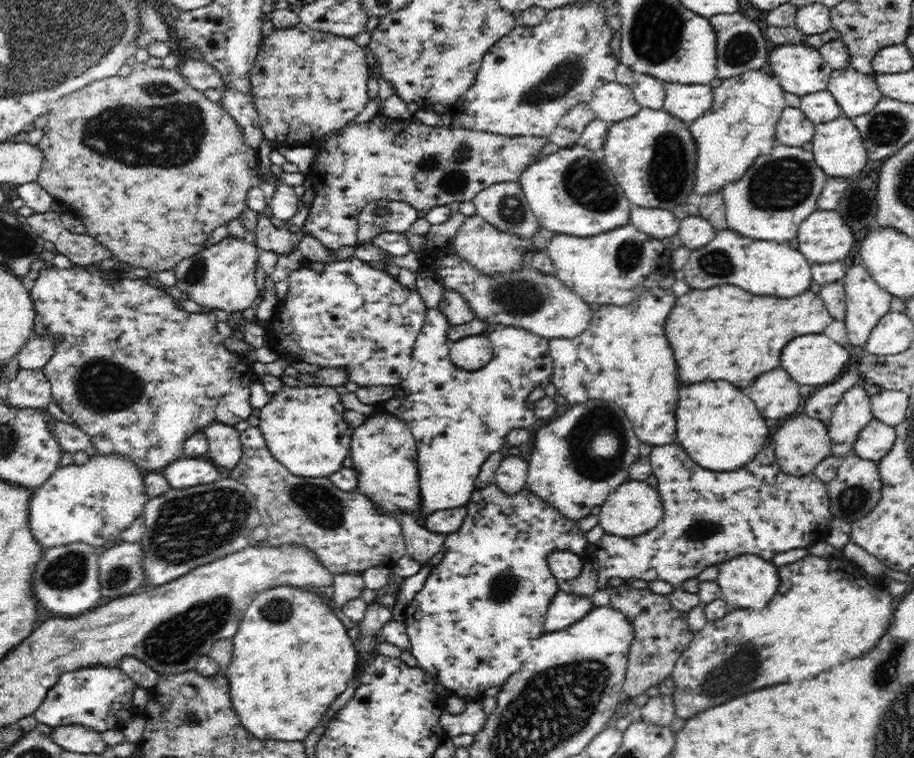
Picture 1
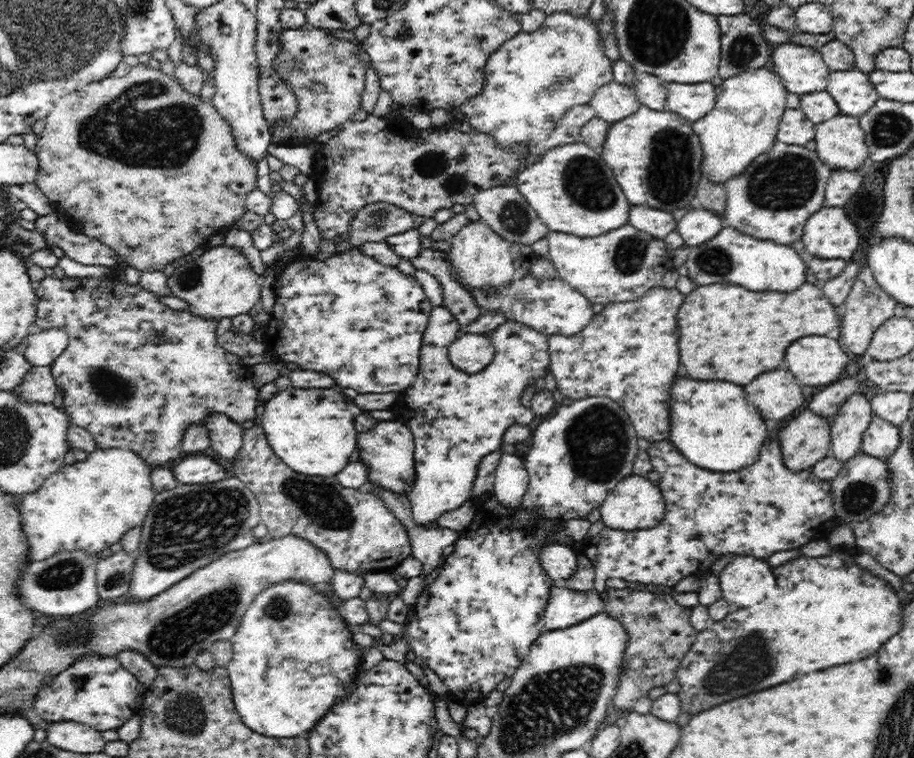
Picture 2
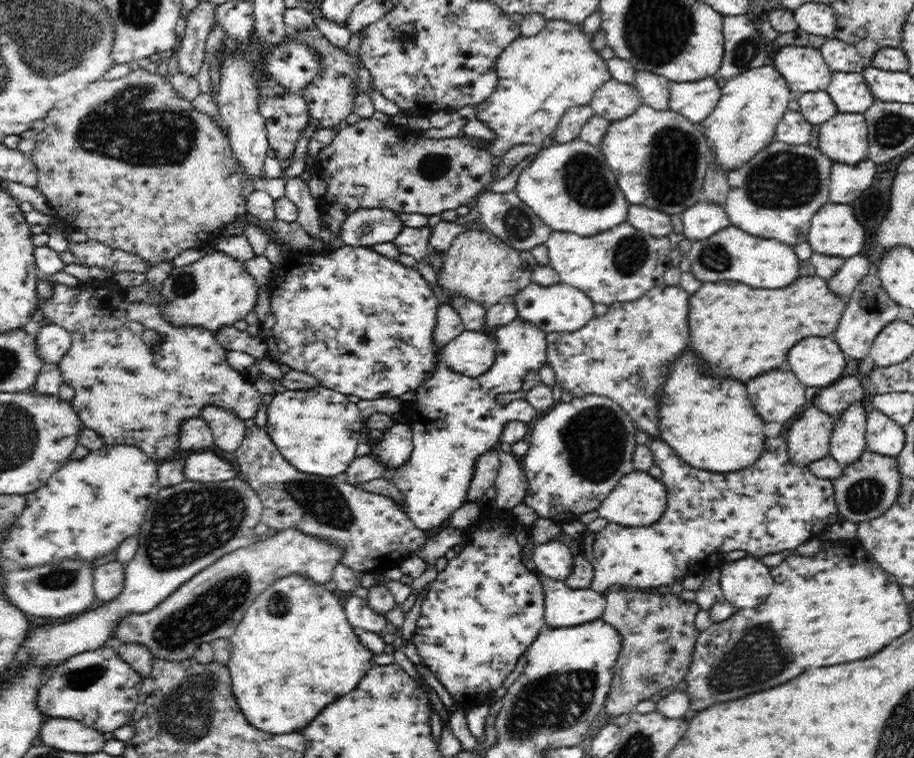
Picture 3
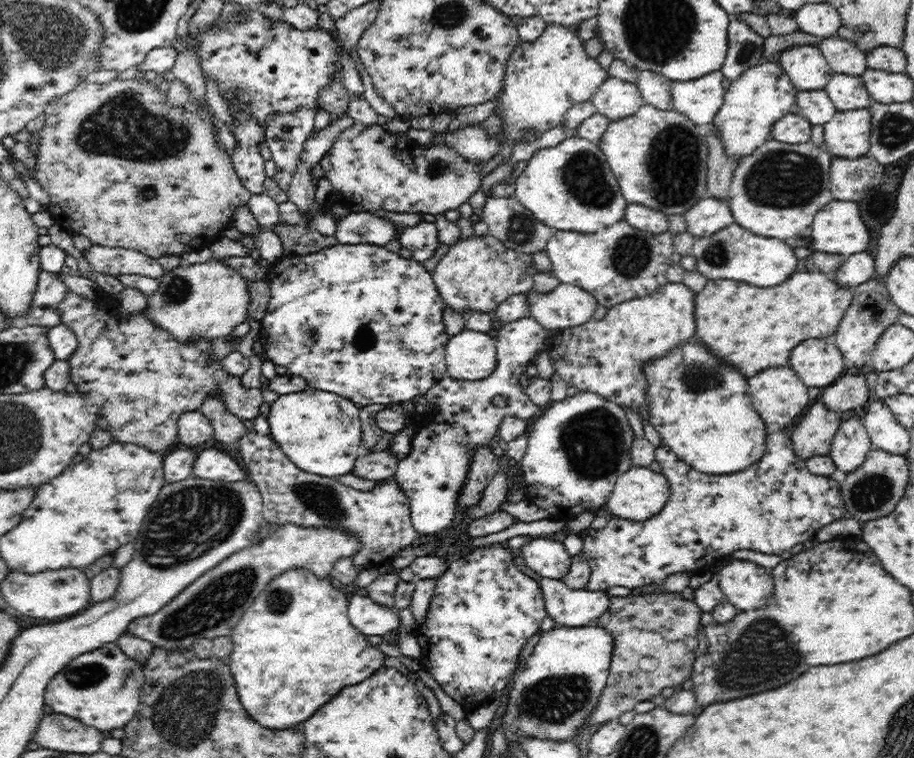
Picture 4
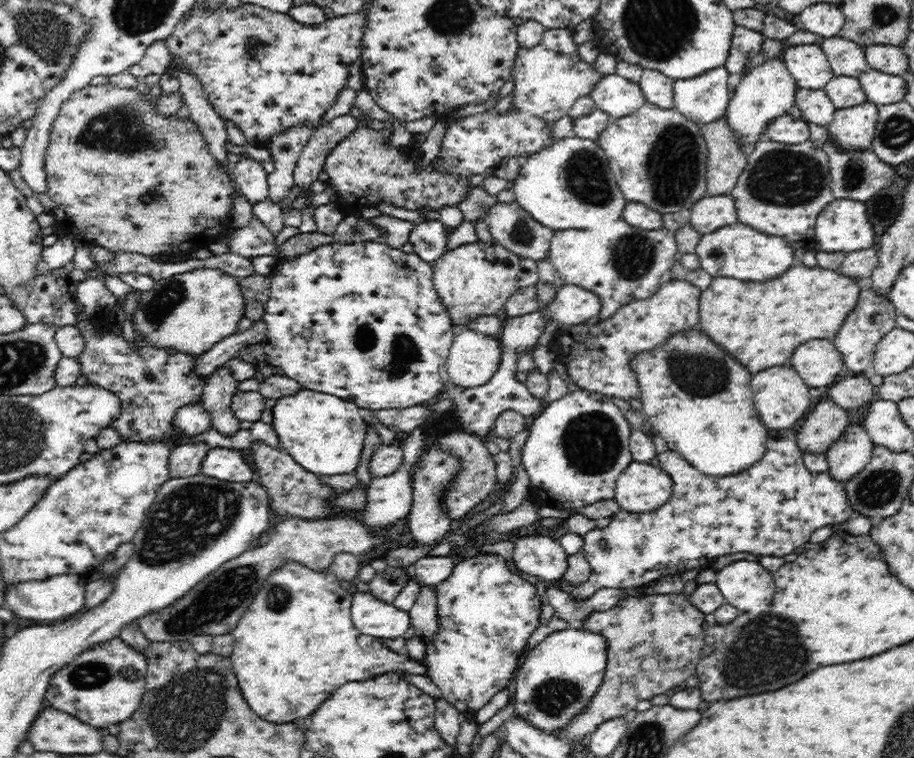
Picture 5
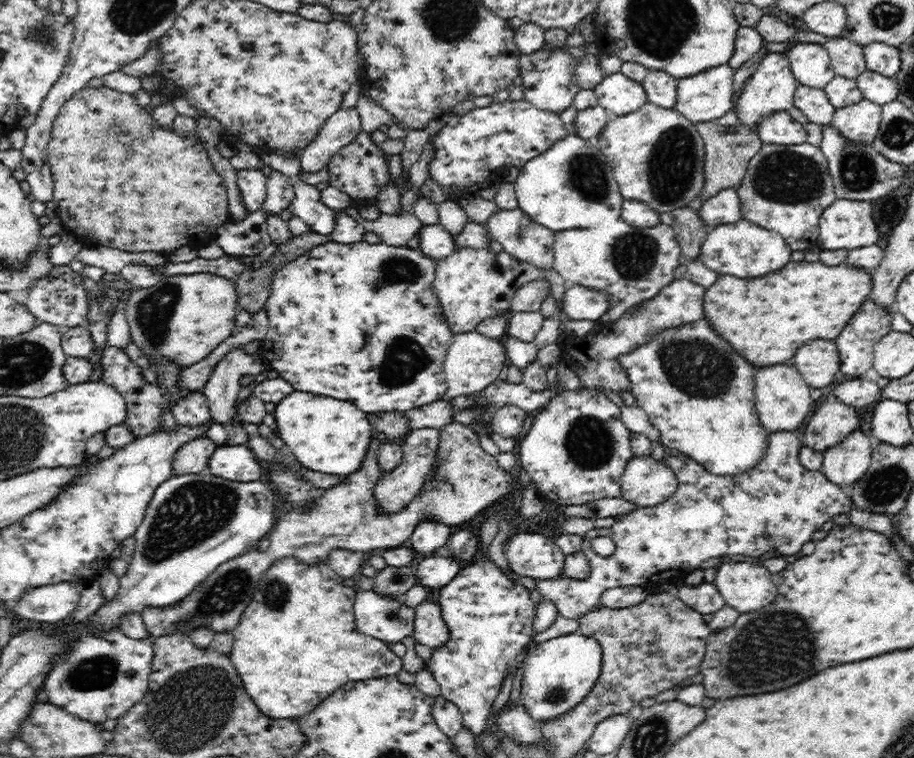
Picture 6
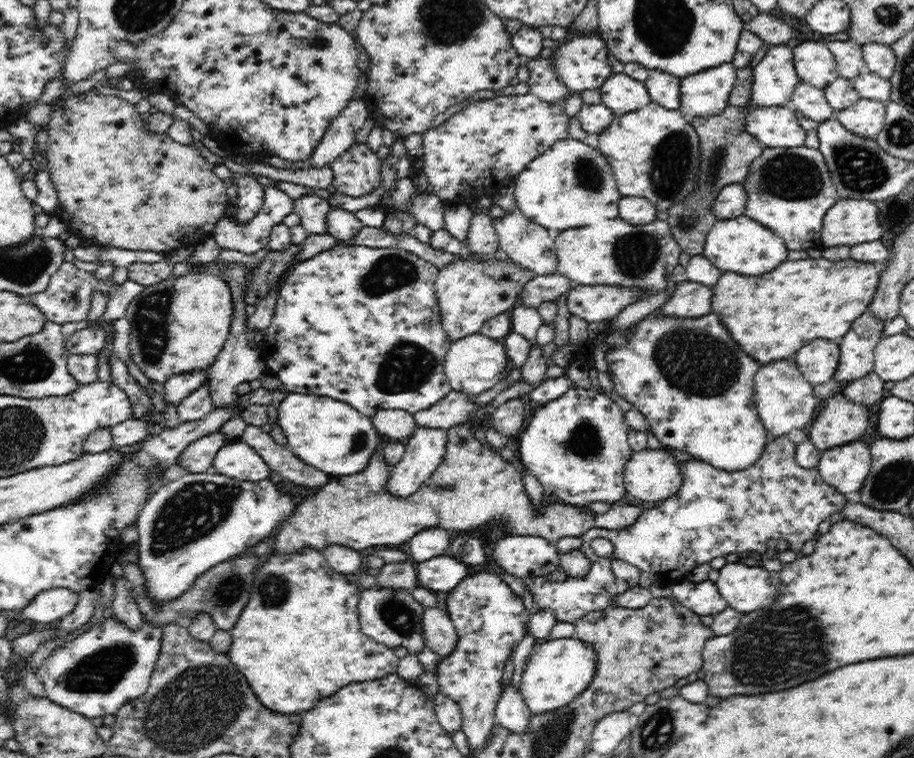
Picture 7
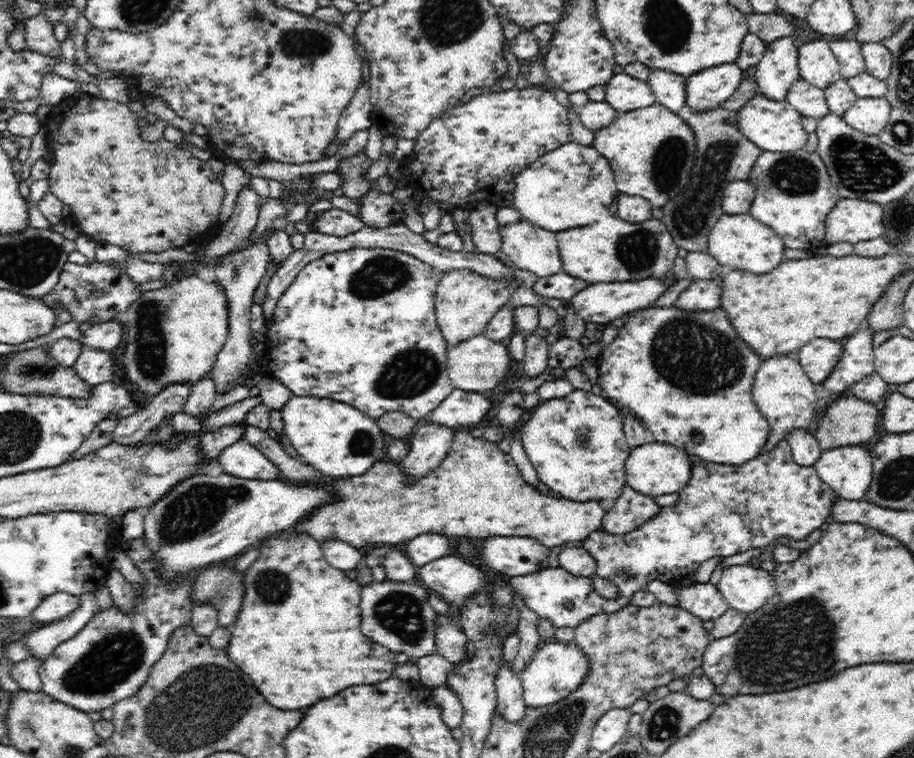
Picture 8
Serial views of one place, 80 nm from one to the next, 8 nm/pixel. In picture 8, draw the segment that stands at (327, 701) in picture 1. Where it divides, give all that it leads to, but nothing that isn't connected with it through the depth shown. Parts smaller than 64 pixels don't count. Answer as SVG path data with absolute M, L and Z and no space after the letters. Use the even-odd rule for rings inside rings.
M293 529L280 531L275 536L270 536L268 539L260 541L256 547L258 548L258 558L244 570L242 576L242 579L244 579L244 600L242 600L241 611L239 612L240 624L238 626L235 624L230 628L232 636L225 652L232 663L240 666L248 674L248 678L252 678L252 682L258 688L258 692L272 706L280 710L300 710L300 708L312 706L312 704L316 704L316 702L320 702L324 698L332 698L338 692L350 688L350 686L360 686L360 684L376 685L393 677L393 672L398 665L396 661L397 654L376 642L372 642L372 640L368 640L360 632L360 608L358 608L358 604L361 601L362 582L355 575L347 574L343 570L334 568L326 560L320 542L305 532L293 532Z

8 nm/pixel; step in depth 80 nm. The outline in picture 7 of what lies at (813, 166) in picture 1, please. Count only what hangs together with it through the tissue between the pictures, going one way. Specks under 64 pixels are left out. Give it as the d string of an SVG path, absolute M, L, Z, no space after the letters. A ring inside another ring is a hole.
M765 148L743 183L748 194L746 216L773 230L788 250L820 247L826 212L839 200L829 169L819 150L800 148Z

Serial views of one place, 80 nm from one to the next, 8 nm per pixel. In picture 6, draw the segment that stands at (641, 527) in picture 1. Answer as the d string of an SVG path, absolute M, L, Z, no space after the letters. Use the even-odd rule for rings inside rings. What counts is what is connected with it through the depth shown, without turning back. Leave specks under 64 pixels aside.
M651 454L636 456L628 461L620 477L621 496L628 502L642 507L652 507L668 500L677 489L676 473L665 463L664 459L656 459Z

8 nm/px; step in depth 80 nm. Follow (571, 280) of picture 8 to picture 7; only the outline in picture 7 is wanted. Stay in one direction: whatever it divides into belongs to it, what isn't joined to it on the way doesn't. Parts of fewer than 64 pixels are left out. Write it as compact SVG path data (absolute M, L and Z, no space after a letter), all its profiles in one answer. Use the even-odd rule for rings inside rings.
M559 273L536 276L523 286L522 304L536 308L542 302L556 301L561 296L567 296L576 286L578 284Z

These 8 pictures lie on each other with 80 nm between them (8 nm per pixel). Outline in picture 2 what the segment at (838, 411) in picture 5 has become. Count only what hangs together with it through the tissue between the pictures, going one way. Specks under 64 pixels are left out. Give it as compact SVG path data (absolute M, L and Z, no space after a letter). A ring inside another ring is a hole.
M805 409L804 412L792 418L786 423L786 426L778 434L778 442L784 459L784 464L790 470L804 471L809 470L820 459L830 456L831 452L831 423L827 417L814 413L811 409Z

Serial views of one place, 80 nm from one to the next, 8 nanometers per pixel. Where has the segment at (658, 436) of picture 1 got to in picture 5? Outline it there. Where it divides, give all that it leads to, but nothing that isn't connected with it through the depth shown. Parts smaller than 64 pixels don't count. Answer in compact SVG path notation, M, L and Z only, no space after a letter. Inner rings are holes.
M672 280L663 284L658 292L655 292L651 297L644 300L634 301L620 308L611 319L600 321L594 325L572 325L567 327L563 325L556 336L554 344L550 348L559 359L568 366L568 374L575 384L578 384L580 389L586 389L590 392L597 392L608 397L622 398L639 398L640 389L636 382L636 373L630 367L630 358L635 354L660 346L664 344L664 340L668 340L668 336L682 332L682 330L691 330L700 324L700 309L699 300L702 290L696 285L690 284L686 280Z

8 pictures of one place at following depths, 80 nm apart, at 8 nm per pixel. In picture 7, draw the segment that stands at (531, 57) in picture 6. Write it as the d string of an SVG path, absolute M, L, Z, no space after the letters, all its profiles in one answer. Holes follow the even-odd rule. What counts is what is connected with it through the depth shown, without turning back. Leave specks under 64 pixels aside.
M532 59L529 63L529 68L529 92L539 96L540 100L562 105L562 102L568 96L570 97L571 92L558 79L550 59Z

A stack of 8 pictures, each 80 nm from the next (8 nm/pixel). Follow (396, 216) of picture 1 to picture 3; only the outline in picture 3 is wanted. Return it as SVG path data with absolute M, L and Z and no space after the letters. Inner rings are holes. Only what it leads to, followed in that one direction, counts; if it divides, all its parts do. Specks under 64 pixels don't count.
M360 209L346 217L338 237L345 245L371 247L375 244L393 242L404 227L392 210Z

